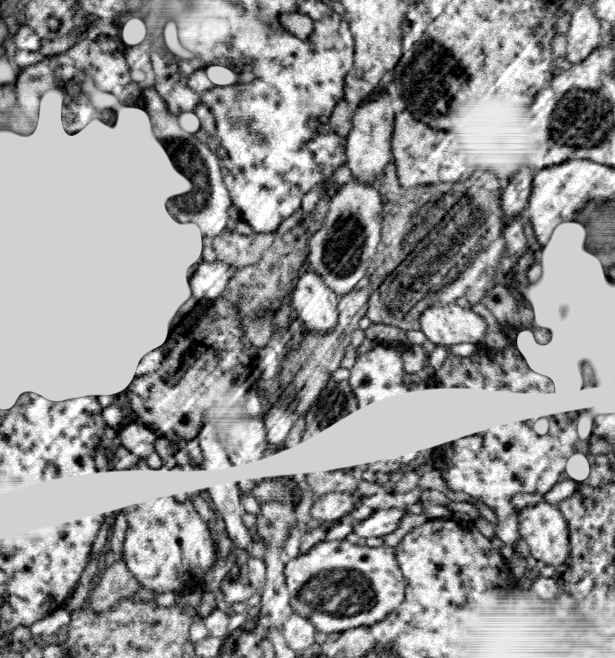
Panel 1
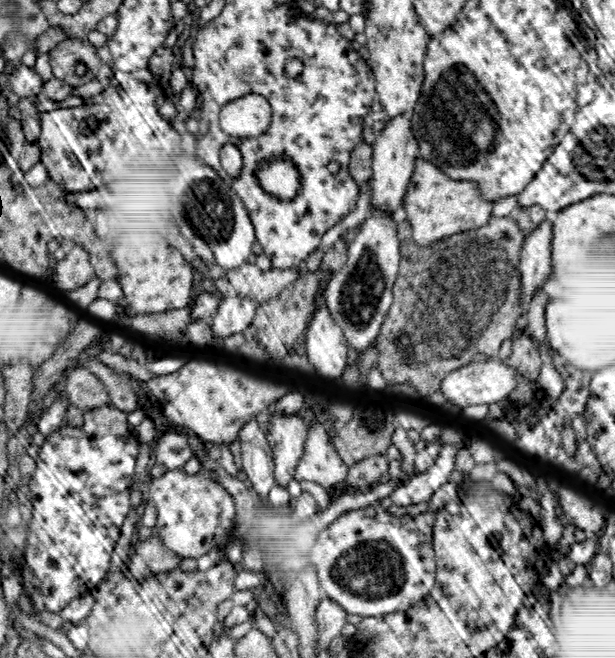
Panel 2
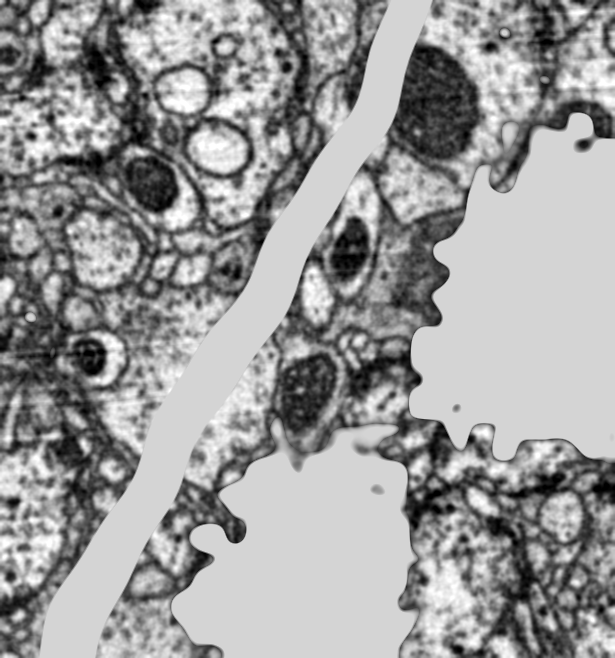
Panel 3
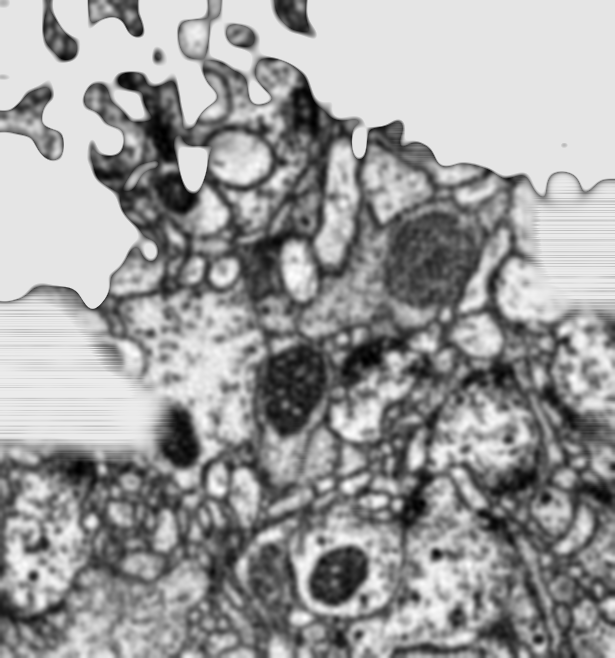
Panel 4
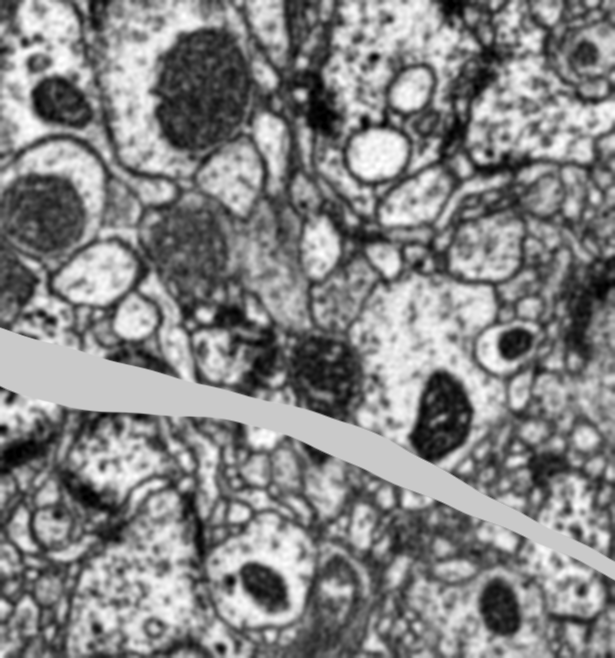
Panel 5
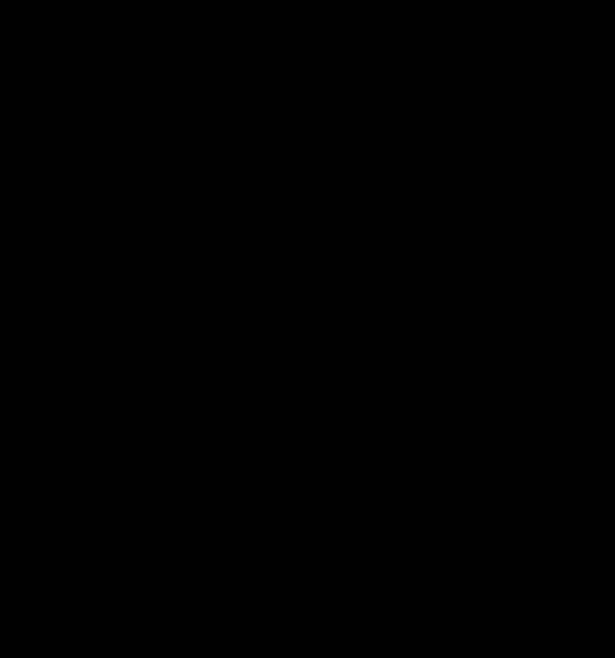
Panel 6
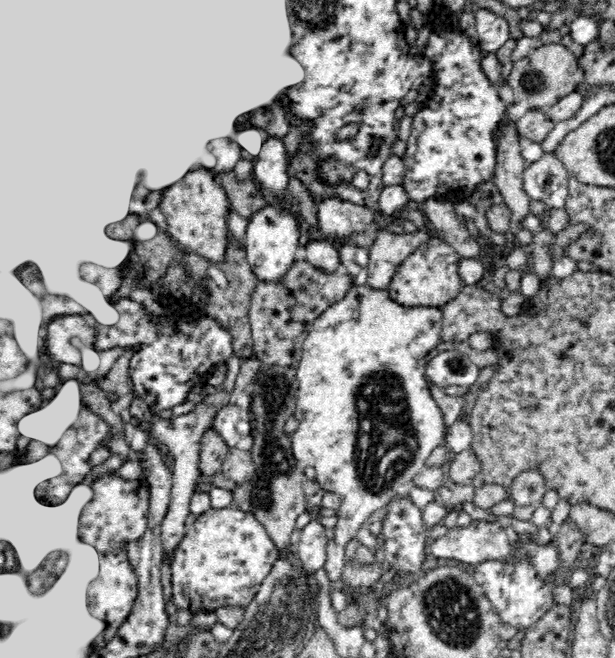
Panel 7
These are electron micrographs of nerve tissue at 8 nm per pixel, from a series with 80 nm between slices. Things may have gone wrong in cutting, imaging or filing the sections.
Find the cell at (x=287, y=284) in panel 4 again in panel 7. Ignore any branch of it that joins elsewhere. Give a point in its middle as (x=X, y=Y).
(x=271, y=239)

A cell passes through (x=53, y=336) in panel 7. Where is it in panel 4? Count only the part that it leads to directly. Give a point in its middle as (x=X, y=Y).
(x=477, y=335)

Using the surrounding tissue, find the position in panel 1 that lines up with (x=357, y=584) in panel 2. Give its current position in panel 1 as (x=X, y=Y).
(x=327, y=604)

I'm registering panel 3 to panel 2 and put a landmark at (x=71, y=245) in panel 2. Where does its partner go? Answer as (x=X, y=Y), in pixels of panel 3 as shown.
(x=15, y=222)

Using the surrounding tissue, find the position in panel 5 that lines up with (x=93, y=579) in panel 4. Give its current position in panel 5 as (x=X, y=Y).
(x=518, y=586)

